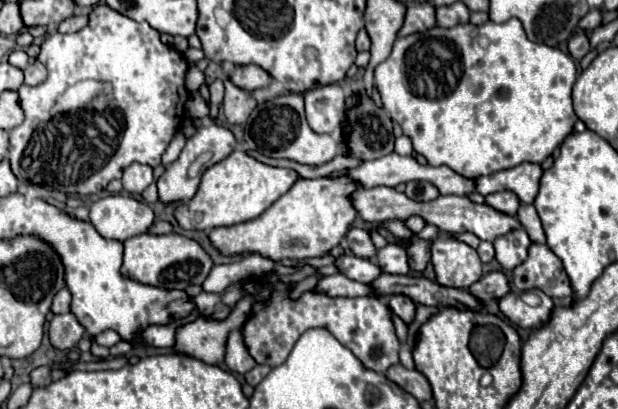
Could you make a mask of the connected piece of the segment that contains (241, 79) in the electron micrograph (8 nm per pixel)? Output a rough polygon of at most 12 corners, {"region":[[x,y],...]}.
{"region":[[236,66],[232,84],[252,92],[270,84],[260,66]]}

